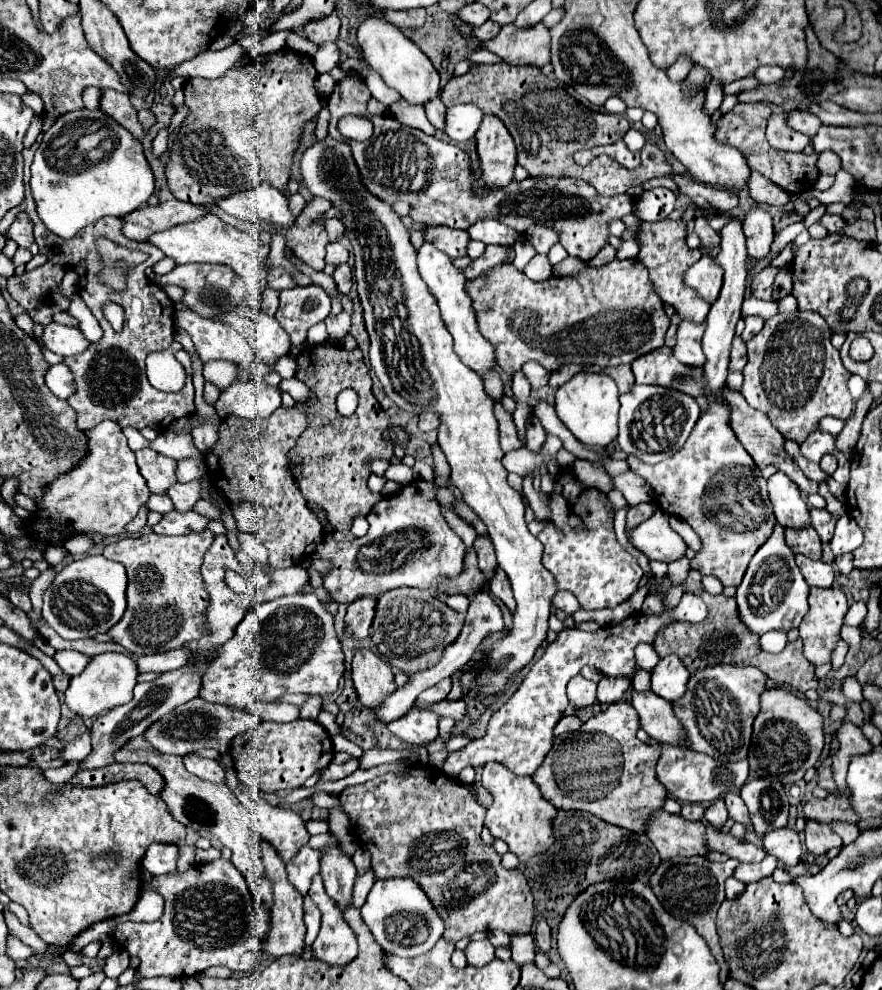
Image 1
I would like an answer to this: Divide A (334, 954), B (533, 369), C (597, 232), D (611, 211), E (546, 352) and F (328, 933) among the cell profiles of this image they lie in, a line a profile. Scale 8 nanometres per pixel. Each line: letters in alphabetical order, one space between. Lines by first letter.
A F
B
C D
E

